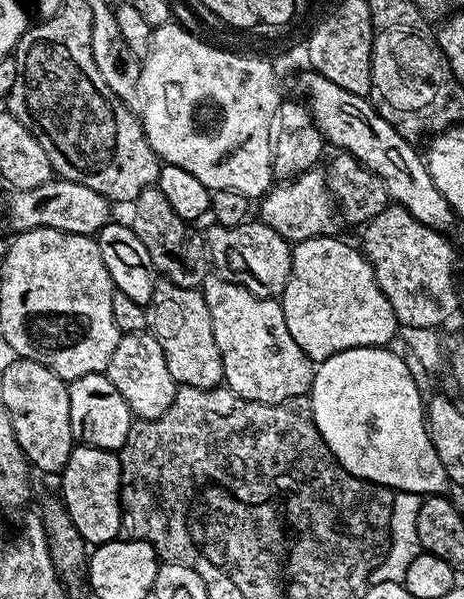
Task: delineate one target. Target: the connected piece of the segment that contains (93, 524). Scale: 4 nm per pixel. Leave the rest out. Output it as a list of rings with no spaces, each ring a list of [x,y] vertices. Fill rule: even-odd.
[[[75,445],[68,456],[68,464],[62,469],[60,481],[60,501],[87,544],[91,547],[102,546],[122,534],[122,464],[115,451]]]

